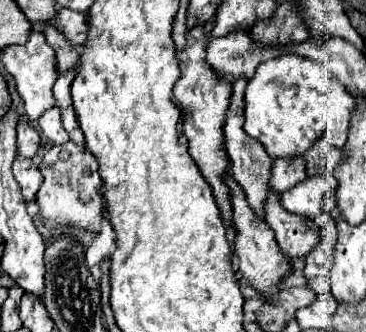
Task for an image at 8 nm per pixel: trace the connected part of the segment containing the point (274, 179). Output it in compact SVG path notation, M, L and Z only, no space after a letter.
M295 157L295 159L275 159L273 169L271 169L271 187L277 193L287 191L289 187L295 187L305 179L305 159Z

